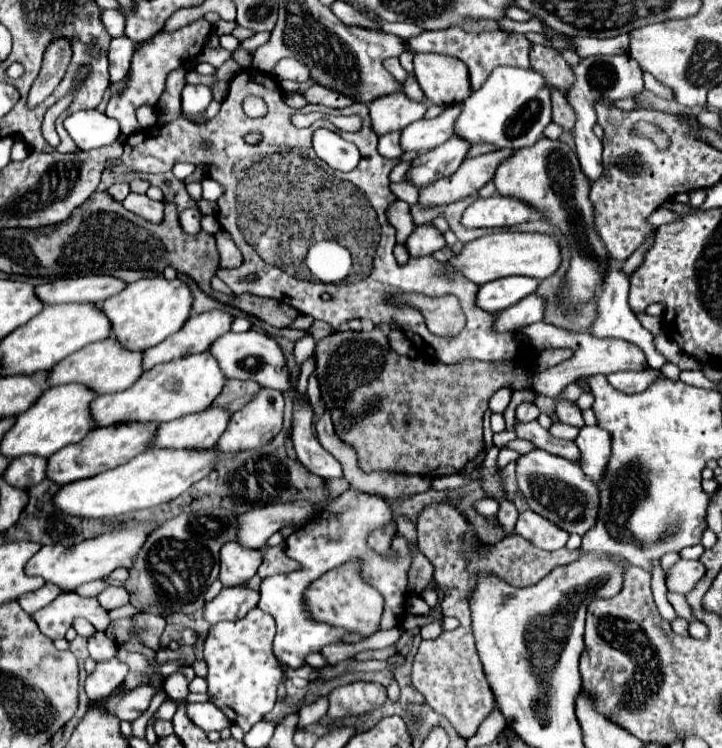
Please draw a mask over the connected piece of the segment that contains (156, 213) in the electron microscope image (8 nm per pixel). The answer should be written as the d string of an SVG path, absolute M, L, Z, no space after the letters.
M129 194L123 200L123 206L139 216L145 216L145 220L151 220L153 224L159 224L163 220L163 202L155 202L151 198L147 198L145 194Z

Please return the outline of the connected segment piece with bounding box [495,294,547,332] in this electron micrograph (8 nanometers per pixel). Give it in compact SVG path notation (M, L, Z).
M537 294L527 296L525 300L517 302L515 306L509 306L507 310L503 310L495 322L495 328L505 332L505 330L517 330L517 324L539 322L539 320L543 320L545 308L547 308L545 298L541 298Z

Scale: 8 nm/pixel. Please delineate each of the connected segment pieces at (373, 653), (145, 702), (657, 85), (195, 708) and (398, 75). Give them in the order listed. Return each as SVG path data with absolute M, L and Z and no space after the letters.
M391 646L391 648L385 648L385 650L367 650L367 652L359 652L357 656L355 656L355 660L387 660L389 656L393 656L395 654L395 646Z
M163 686L137 688L137 692L129 692L127 696L113 696L109 700L105 700L105 708L107 708L107 712L113 712L119 720L133 722L143 712L147 712L153 696L161 690L163 690Z
M643 74L643 80L645 80L645 90L649 90L649 92L653 92L655 96L659 96L659 98L665 98L665 100L673 100L673 90L669 88L669 86L665 86L665 84L661 84L659 80L655 80L651 74Z
M203 702L203 704L187 704L187 716L193 724L197 724L201 730L217 730L221 732L223 728L229 728L229 720L225 720L223 712L217 710L215 704Z
M389 58L389 60L385 60L383 62L383 66L385 66L385 70L399 82L399 84L403 84L405 82L405 78L407 78L407 72L403 70L403 66L399 64L399 60L397 58Z

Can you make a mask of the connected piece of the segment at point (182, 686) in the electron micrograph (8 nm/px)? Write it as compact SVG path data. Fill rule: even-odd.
M191 666L179 670L177 674L169 676L163 686L165 686L165 692L171 696L171 698L179 698L179 700L185 700L187 694L189 694L189 682L195 678L195 672Z

